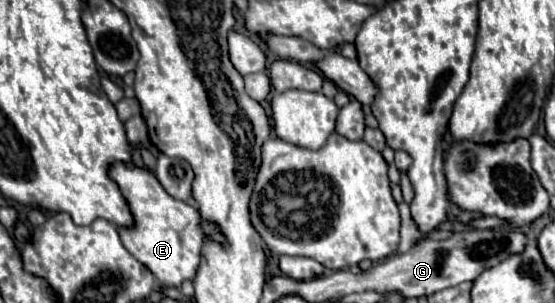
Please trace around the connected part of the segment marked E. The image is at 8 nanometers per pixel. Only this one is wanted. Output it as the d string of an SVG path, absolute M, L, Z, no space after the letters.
M113 162L109 166L111 180L119 186L131 216L131 226L119 226L119 236L125 248L143 262L163 286L181 286L183 280L193 280L199 266L199 252L205 234L223 242L223 236L213 224L199 218L199 212L189 204L169 196L155 174L143 166L127 166L125 162Z

